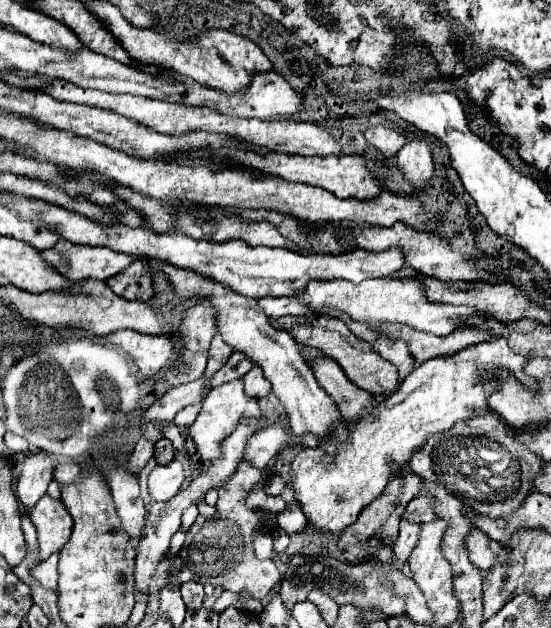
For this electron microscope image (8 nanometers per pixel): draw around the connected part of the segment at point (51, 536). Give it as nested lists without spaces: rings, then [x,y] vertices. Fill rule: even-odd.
[[[43,495],[29,509],[29,517],[37,529],[41,559],[47,559],[51,553],[59,551],[69,541],[73,519],[61,501]]]

